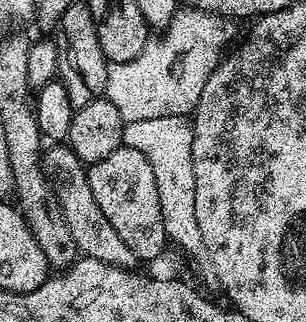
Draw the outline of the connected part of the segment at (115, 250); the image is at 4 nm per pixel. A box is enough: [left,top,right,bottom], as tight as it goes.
[42,143,141,270]

